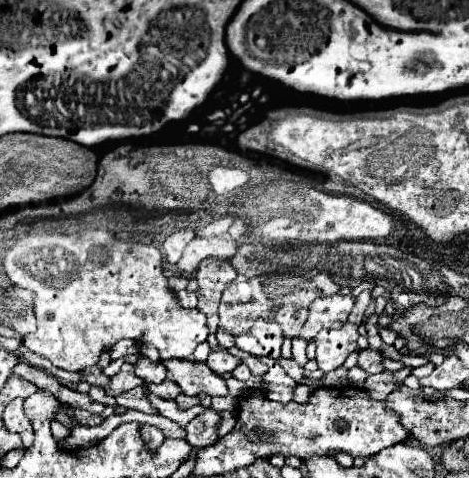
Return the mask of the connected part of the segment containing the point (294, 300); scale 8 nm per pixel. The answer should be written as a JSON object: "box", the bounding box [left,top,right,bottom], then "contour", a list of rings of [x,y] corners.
{"box":[219,275,323,339],"contour":[[[259,275],[253,279],[247,277],[235,277],[235,281],[225,289],[219,305],[219,329],[229,335],[241,335],[247,333],[257,319],[269,319],[277,321],[285,333],[287,339],[299,337],[299,331],[307,319],[307,309],[313,299],[321,297],[323,291],[319,289],[307,289],[305,277],[295,275]]]}

